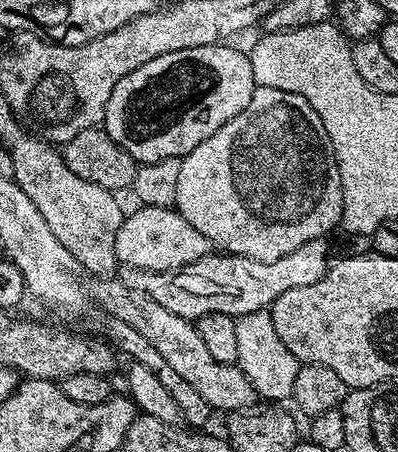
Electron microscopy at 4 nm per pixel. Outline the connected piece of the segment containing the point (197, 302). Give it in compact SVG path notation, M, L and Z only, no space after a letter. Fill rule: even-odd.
M323 239L310 241L297 247L297 251L285 255L282 259L273 259L273 263L249 259L236 253L212 251L207 256L197 259L197 263L189 263L185 267L173 271L145 271L125 265L118 270L117 276L125 283L125 287L129 287L133 291L141 291L141 295L149 295L149 299L161 303L161 307L165 307L165 311L173 311L173 315L184 317L192 323L210 313L220 313L234 318L244 317L250 313L264 312L277 298L285 295L285 291L293 291L293 287L309 287L309 283L317 283L317 279L324 277L329 268L327 243Z

